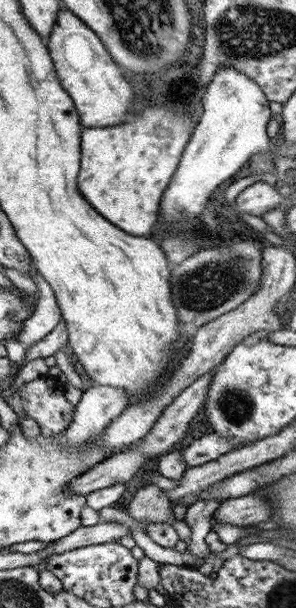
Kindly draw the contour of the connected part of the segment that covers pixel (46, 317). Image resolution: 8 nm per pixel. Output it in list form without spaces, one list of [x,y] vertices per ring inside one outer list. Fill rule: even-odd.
[[[28,264],[30,279],[37,288],[37,302],[33,304],[32,314],[25,320],[22,330],[19,331],[17,342],[25,348],[43,339],[62,320],[54,295],[47,282],[36,272],[34,265]]]

